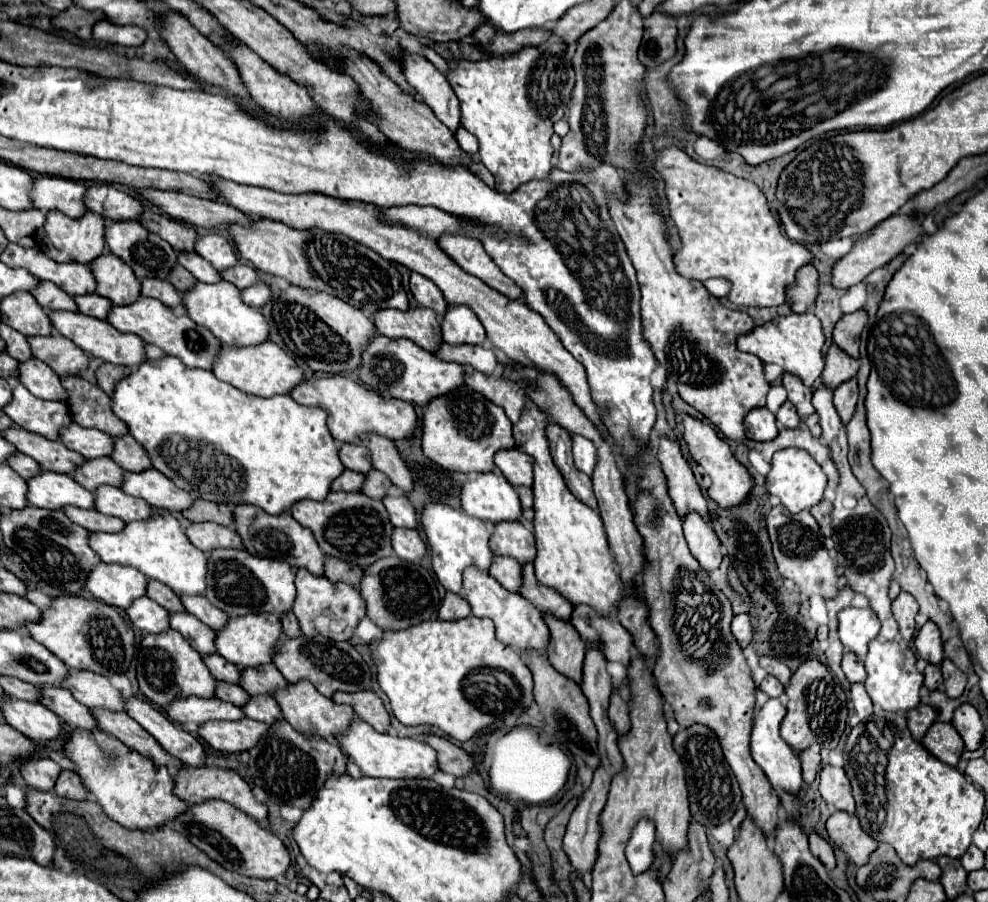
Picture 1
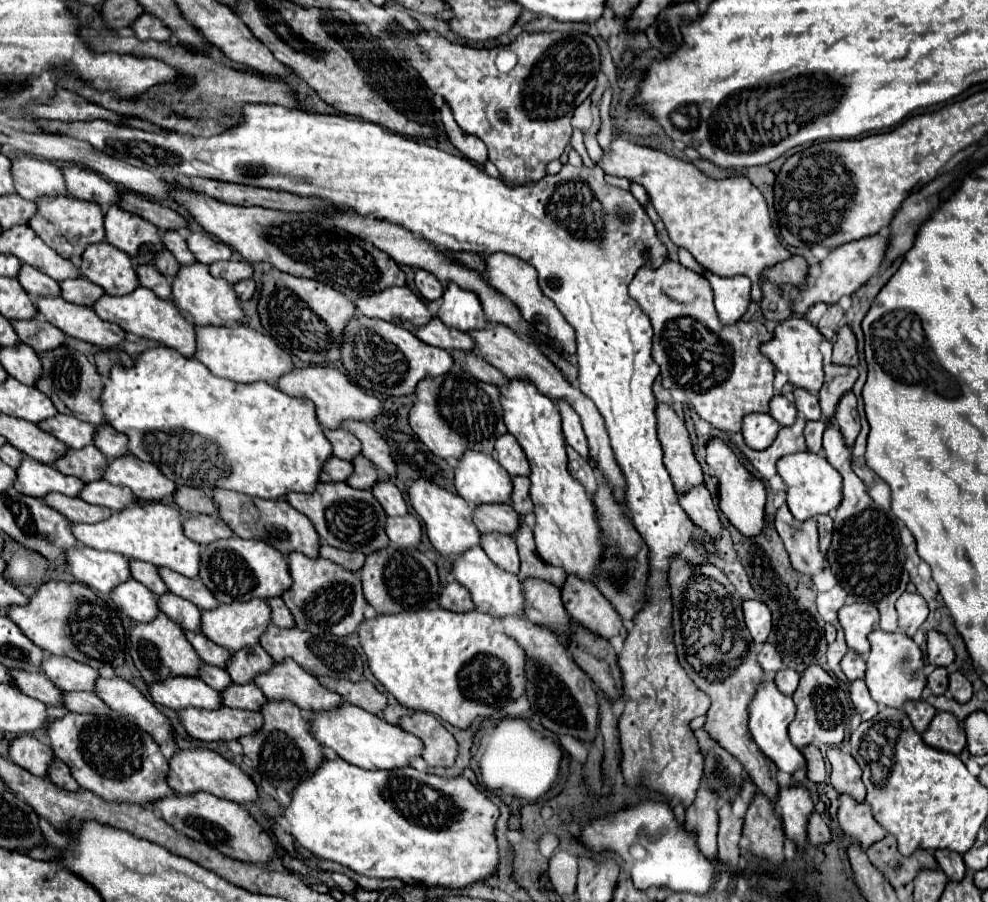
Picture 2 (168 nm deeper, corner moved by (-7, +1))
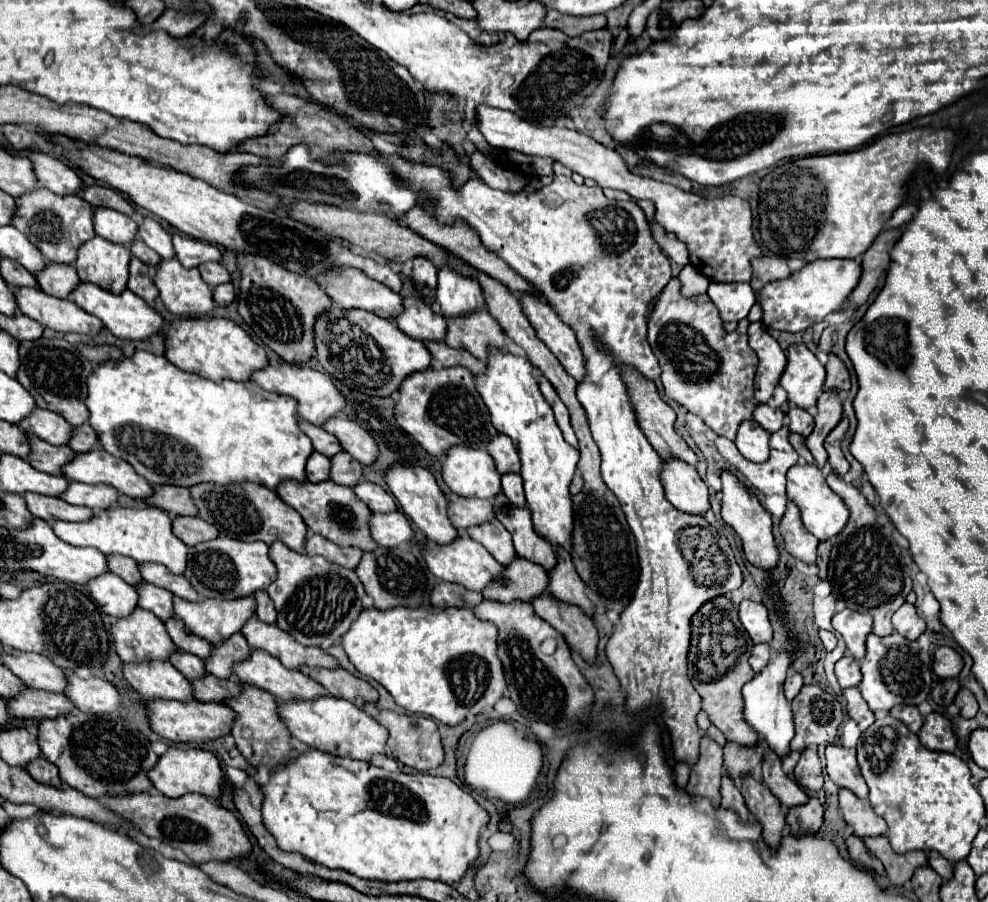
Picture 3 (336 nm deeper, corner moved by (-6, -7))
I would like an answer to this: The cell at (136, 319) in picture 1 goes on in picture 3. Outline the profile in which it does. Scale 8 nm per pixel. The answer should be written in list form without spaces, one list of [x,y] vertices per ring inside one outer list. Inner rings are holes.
[[[82,281],[74,291],[72,291],[72,301],[76,305],[80,305],[84,311],[88,311],[90,315],[96,315],[102,325],[114,333],[116,337],[124,337],[124,339],[146,339],[150,337],[152,333],[160,331],[162,329],[162,317],[150,309],[146,305],[146,301],[142,301],[138,295],[130,293],[128,289],[124,289],[122,293],[114,295],[110,291],[104,291],[102,287],[94,285],[94,283],[86,283]]]

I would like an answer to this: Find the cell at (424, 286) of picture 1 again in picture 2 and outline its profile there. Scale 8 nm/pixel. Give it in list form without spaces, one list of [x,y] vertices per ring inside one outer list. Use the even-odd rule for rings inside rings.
[[[417,269],[417,271],[415,271],[415,285],[417,285],[419,293],[421,293],[425,299],[429,299],[429,301],[441,299],[443,289],[445,289],[435,277],[431,277],[431,273],[427,273],[427,271],[423,271],[423,269]]]

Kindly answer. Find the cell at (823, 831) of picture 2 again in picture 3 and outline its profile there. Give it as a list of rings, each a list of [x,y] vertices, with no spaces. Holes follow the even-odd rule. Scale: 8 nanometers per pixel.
[[[810,797],[806,805],[798,805],[798,809],[790,809],[786,815],[786,821],[794,835],[800,833],[814,833],[820,829],[824,817],[824,807],[816,797]]]

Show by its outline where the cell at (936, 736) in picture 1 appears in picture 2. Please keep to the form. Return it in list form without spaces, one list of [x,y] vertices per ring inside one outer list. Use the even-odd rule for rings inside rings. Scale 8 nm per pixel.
[[[943,711],[935,715],[931,725],[923,733],[923,741],[939,751],[959,755],[965,749],[965,731],[951,713]]]

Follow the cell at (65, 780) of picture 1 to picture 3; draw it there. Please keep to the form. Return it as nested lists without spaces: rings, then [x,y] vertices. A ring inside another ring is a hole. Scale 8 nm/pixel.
[[[38,757],[32,761],[30,767],[26,767],[26,771],[40,783],[44,785],[54,785],[60,787],[60,777],[58,777],[58,769],[56,765],[52,765],[50,761],[46,761],[44,757]]]

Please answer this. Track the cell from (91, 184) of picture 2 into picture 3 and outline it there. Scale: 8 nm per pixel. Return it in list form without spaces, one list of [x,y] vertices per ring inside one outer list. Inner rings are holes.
[[[32,151],[28,157],[34,163],[34,173],[42,187],[50,189],[56,195],[72,195],[82,191],[80,177],[64,161],[38,151]]]

